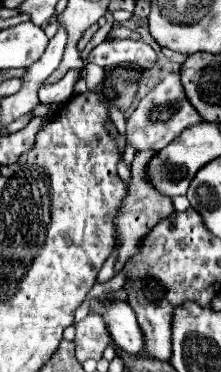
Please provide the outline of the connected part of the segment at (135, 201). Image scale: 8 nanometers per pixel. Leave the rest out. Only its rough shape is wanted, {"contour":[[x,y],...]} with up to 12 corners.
{"contour":[[154,152],[132,162],[128,196],[116,216],[122,244],[116,272],[136,254],[154,224],[174,212],[172,200],[144,180]]}

